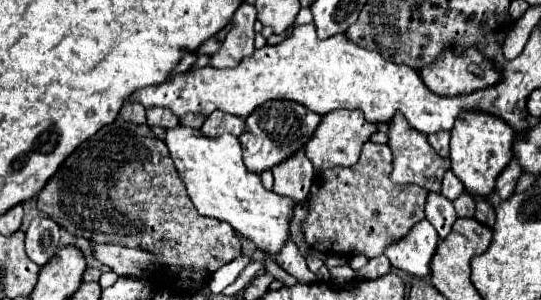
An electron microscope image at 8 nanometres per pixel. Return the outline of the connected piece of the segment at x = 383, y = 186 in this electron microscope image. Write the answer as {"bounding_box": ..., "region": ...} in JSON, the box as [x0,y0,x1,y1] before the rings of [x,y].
{"bounding_box":[303,142,427,258],"region":[[[367,142],[363,144],[359,162],[355,166],[349,168],[329,168],[321,174],[315,176],[313,186],[311,186],[311,206],[309,206],[309,216],[303,222],[303,232],[305,232],[305,240],[307,244],[321,252],[321,254],[347,254],[347,256],[355,256],[355,254],[365,254],[369,258],[383,254],[385,246],[391,240],[403,238],[413,224],[417,224],[419,220],[425,218],[425,198],[427,198],[427,190],[415,186],[415,190],[411,190],[411,186],[399,186],[399,184],[391,184],[389,180],[389,172],[391,172],[391,150],[387,144],[375,144],[375,142]]]}

